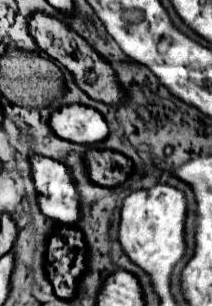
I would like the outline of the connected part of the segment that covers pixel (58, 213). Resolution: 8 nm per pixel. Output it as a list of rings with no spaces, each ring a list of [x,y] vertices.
[[[35,153],[29,155],[29,163],[41,213],[65,225],[79,223],[81,213],[77,209],[77,191],[69,169],[59,161]]]

